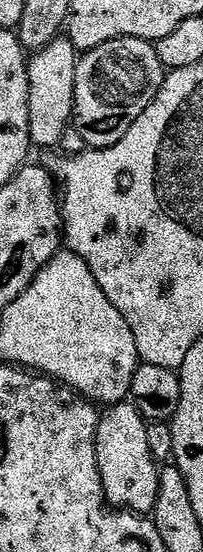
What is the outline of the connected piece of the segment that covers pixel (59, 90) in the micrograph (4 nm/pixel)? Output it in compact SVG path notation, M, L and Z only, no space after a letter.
M60 35L49 47L38 50L27 62L29 75L29 135L32 146L51 151L59 146L67 129L72 128L75 115L75 88L80 50L71 38Z

